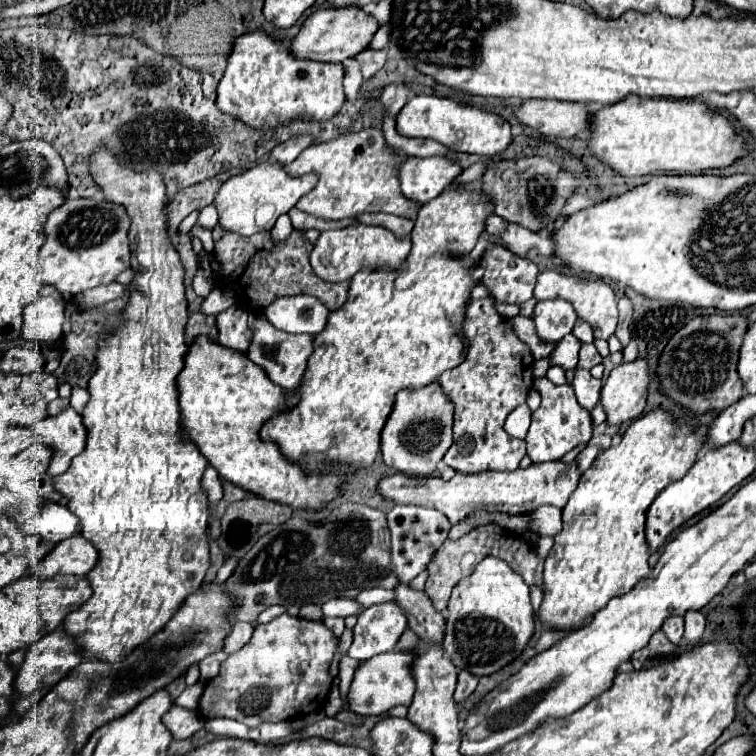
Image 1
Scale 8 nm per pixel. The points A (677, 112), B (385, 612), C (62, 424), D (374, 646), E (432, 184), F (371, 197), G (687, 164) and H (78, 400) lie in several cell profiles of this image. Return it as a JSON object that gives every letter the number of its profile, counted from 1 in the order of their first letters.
{"A":1,"B":2,"C":3,"D":2,"E":4,"F":5,"G":1,"H":6}

